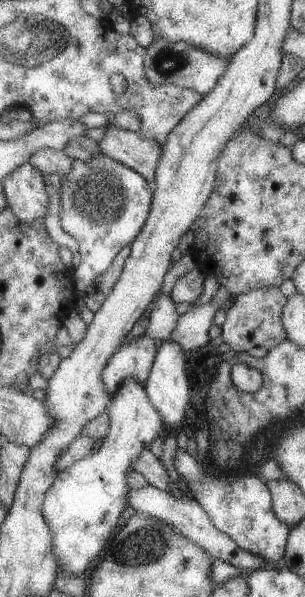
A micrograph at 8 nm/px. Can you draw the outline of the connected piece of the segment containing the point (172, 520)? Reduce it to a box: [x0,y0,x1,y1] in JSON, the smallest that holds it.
[127,483,269,572]

